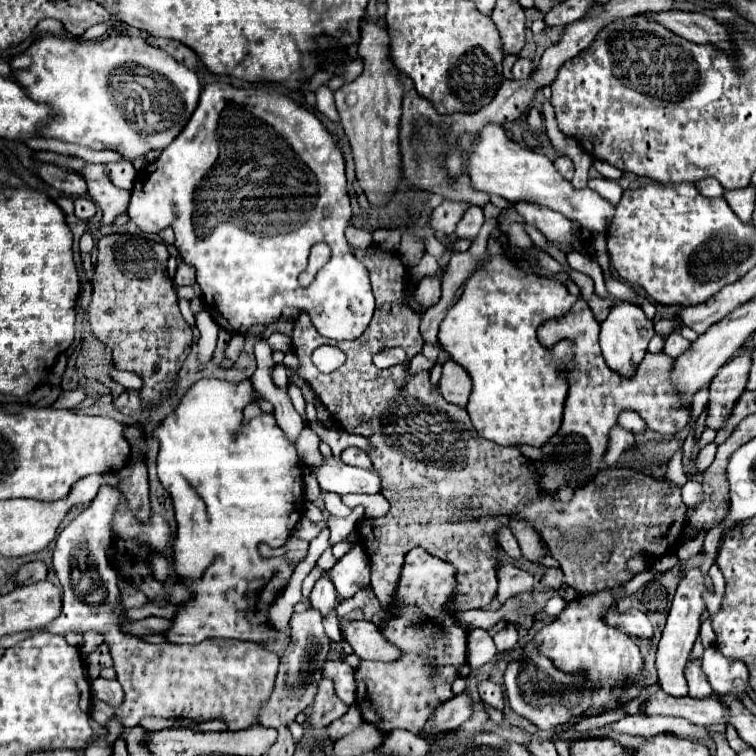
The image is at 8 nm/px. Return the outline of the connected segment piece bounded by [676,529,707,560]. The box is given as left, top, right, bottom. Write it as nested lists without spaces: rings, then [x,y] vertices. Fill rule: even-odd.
[[[702,529],[697,536],[680,545],[676,553],[677,557],[680,560],[687,560],[697,555],[703,548],[706,533],[707,530]]]

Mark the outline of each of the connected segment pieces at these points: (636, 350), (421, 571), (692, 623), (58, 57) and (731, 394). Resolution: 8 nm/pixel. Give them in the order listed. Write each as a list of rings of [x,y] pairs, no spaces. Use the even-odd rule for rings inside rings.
[[[620,302],[616,304],[608,318],[600,324],[600,346],[604,352],[604,360],[610,368],[614,368],[614,372],[622,374],[622,376],[634,376],[634,368],[638,368],[638,364],[642,362],[646,350],[648,350],[648,342],[654,336],[654,324],[652,320],[648,320],[642,312],[640,306],[634,304],[626,304]]]
[[[414,548],[408,552],[400,586],[396,592],[396,608],[394,618],[386,622],[380,630],[384,636],[402,650],[402,658],[396,662],[362,662],[356,670],[356,704],[362,710],[366,722],[374,724],[382,734],[404,728],[412,734],[424,728],[424,722],[432,716],[432,712],[446,700],[452,698],[452,682],[458,676],[458,668],[466,662],[466,630],[456,624],[454,614],[450,612],[452,592],[454,592],[454,566],[442,562],[440,558],[428,554],[424,548]]]
[[[692,568],[686,578],[680,582],[676,596],[672,600],[672,608],[668,614],[666,628],[662,632],[658,650],[656,650],[656,670],[658,670],[658,682],[660,688],[670,694],[670,696],[688,696],[688,686],[684,678],[684,666],[688,662],[690,650],[694,646],[694,640],[698,638],[698,628],[700,628],[700,616],[706,610],[706,604],[702,600],[702,592],[706,590],[704,586],[704,574],[698,568]]]
[[[44,34],[26,52],[10,60],[14,80],[28,92],[34,102],[44,102],[54,108],[52,120],[42,126],[42,138],[82,144],[92,150],[114,150],[128,160],[146,156],[156,146],[168,146],[186,126],[198,106],[200,82],[196,72],[178,64],[168,52],[148,46],[140,36],[108,36],[100,42],[82,42],[76,38]],[[134,128],[154,128],[138,132]]]
[[[738,352],[730,362],[726,362],[718,370],[716,378],[710,384],[710,402],[706,418],[708,428],[720,430],[724,426],[740,394],[746,390],[748,370],[750,370],[750,352]]]

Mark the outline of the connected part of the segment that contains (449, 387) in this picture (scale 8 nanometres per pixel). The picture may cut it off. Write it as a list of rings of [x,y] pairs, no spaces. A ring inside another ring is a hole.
[[[448,360],[444,364],[438,388],[440,388],[440,394],[448,402],[460,408],[466,408],[470,392],[472,392],[472,384],[468,384],[468,372],[460,364],[456,364],[454,360]]]

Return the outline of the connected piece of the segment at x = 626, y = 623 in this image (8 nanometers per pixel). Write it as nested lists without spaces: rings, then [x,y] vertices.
[[[610,608],[610,612],[604,612],[602,618],[606,618],[606,624],[616,626],[616,628],[624,628],[632,636],[652,638],[652,624],[650,624],[648,616],[642,614],[640,610],[630,608],[626,612],[620,612],[616,608]]]

